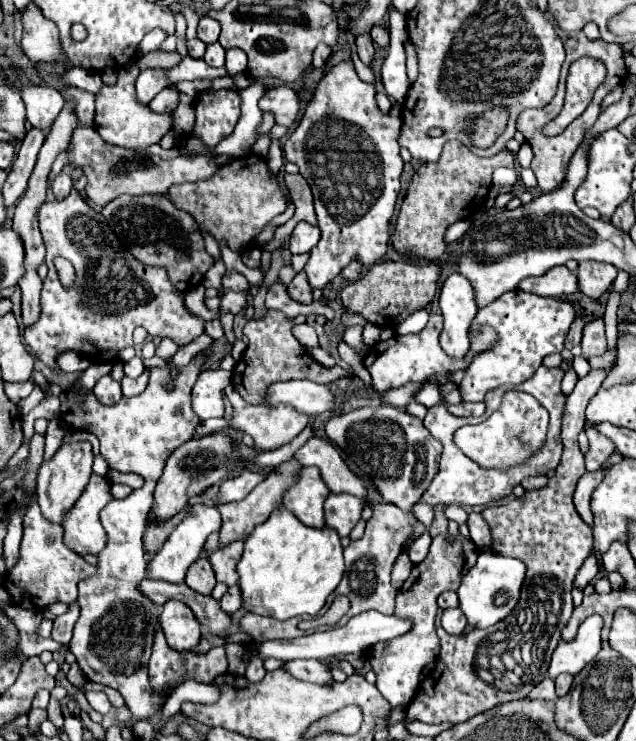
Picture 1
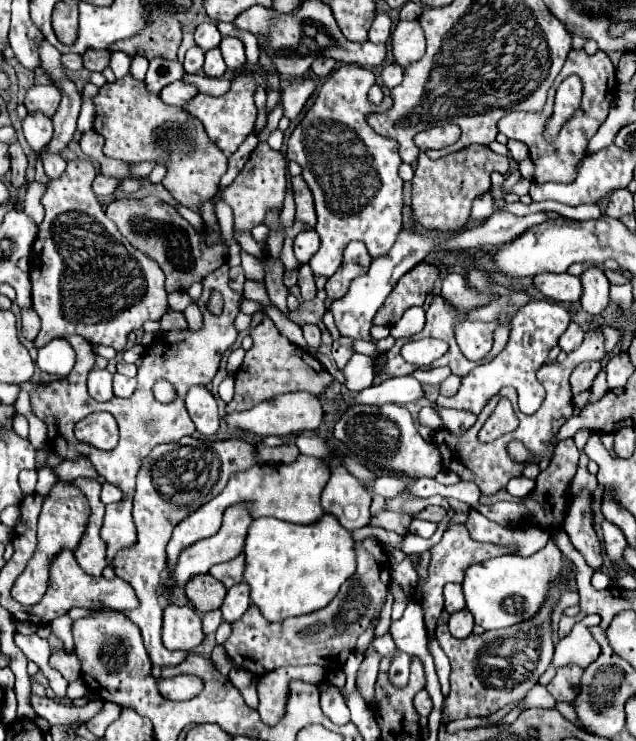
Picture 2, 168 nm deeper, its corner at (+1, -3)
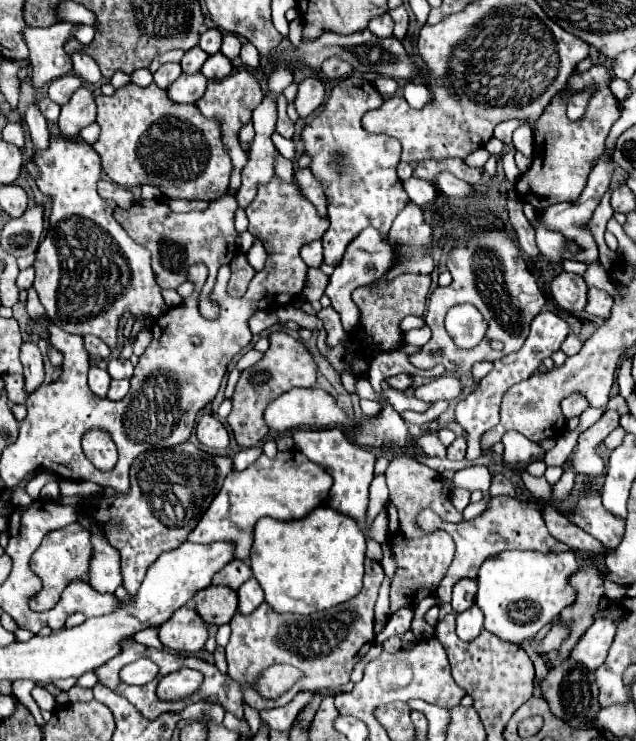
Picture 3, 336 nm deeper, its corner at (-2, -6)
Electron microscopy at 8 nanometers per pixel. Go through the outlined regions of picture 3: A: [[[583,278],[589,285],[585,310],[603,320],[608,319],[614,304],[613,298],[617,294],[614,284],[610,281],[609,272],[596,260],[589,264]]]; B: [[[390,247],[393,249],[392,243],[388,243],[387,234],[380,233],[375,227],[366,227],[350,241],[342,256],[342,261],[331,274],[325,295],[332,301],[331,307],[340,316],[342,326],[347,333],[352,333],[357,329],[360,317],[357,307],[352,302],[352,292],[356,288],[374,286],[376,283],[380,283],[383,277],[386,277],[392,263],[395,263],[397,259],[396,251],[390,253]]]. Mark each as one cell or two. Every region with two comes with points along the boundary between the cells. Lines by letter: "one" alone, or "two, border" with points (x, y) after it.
A: two, border (589, 287), (595, 286), (606, 290), (613, 297)
B: one

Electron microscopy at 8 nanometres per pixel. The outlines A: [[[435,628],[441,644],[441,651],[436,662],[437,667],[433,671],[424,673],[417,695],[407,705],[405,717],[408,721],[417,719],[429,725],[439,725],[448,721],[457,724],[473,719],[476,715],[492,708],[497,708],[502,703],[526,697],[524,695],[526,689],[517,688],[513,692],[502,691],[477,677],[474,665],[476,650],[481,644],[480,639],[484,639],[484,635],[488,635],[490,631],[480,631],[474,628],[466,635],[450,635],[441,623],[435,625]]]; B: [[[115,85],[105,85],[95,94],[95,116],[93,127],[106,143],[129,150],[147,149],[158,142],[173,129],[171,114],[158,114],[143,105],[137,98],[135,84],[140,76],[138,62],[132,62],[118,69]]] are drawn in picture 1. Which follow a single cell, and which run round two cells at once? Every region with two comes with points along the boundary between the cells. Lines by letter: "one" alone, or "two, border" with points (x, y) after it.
A: one
B: one

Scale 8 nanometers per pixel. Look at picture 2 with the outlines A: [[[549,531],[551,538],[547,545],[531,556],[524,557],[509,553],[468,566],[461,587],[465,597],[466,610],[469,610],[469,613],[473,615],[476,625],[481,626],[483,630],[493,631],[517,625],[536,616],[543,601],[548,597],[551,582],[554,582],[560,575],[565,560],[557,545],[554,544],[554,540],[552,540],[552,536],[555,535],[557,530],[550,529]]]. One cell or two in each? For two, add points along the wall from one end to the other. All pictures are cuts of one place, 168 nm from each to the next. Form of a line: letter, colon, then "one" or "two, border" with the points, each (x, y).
A: one

